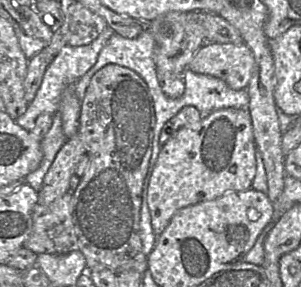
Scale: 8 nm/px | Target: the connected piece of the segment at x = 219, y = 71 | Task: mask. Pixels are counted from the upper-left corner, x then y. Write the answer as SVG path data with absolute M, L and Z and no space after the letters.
M204 43L188 68L224 81L234 90L247 89L254 67L254 55L244 43Z

